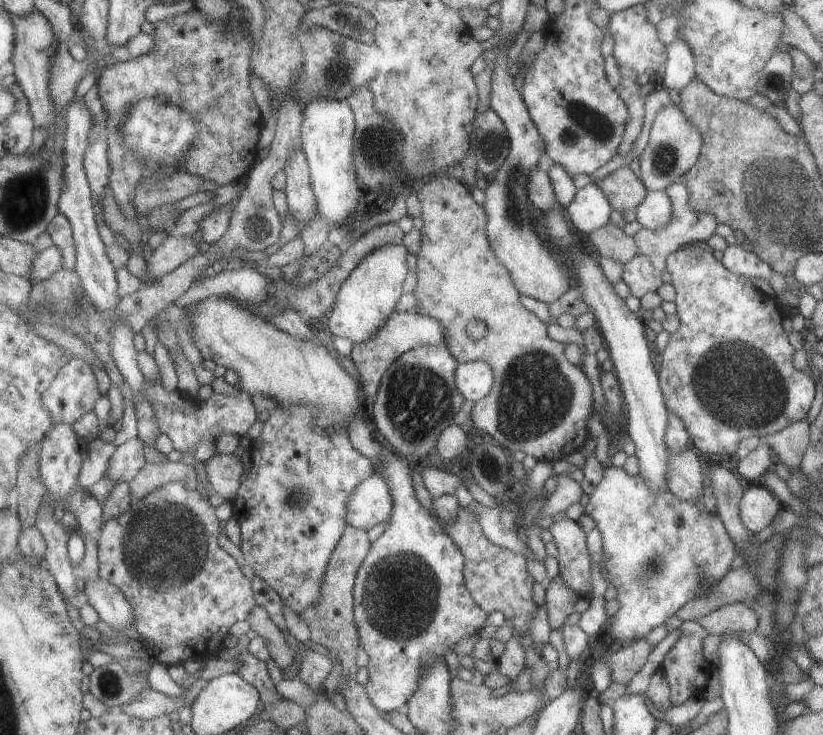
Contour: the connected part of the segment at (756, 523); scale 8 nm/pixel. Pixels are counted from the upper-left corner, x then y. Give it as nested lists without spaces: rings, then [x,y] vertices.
[[[752,484],[740,502],[740,517],[743,524],[752,532],[761,532],[767,528],[782,511],[782,503],[765,485]]]

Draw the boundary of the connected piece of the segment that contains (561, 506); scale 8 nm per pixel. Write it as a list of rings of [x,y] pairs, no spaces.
[[[566,473],[557,476],[557,486],[552,495],[545,497],[542,508],[537,516],[555,516],[567,510],[571,504],[579,502],[583,496],[583,488],[579,482],[571,480]]]

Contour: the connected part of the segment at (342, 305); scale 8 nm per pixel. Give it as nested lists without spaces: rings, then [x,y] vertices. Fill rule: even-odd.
[[[403,244],[381,245],[359,263],[358,268],[343,283],[342,289],[338,292],[334,311],[328,316],[328,328],[333,336],[349,338],[353,344],[366,341],[367,338],[374,337],[378,330],[385,326],[393,313],[398,312],[398,302],[405,293],[404,282],[409,272],[407,256],[409,252]]]

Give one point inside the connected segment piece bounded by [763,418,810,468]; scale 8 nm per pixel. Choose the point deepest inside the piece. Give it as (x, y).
(788, 444)

